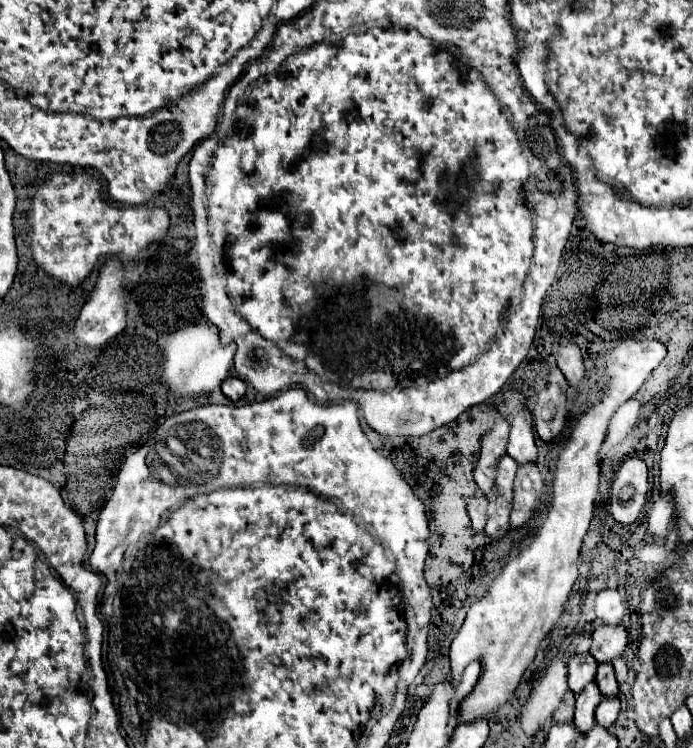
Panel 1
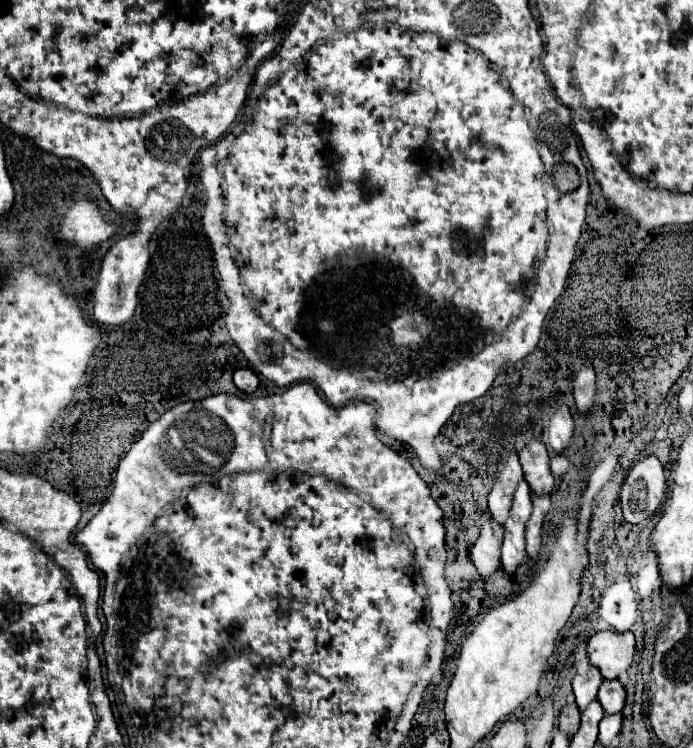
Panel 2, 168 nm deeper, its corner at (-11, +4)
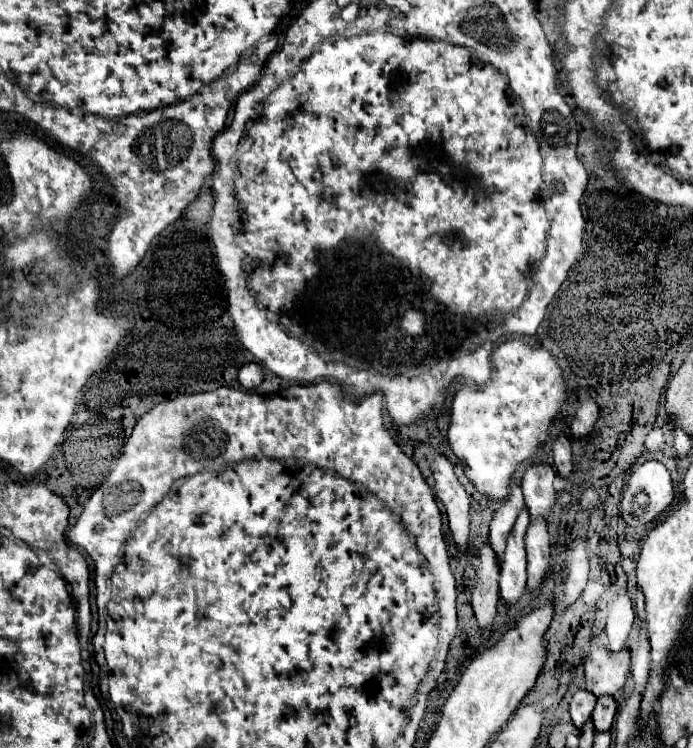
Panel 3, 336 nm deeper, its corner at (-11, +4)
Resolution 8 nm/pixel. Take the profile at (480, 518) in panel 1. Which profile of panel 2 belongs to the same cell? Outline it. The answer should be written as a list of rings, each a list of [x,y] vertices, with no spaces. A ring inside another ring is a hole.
[[[492,520],[482,522],[482,532],[470,550],[470,558],[484,580],[490,580],[490,576],[500,568],[502,536],[504,536],[504,530],[500,524]]]

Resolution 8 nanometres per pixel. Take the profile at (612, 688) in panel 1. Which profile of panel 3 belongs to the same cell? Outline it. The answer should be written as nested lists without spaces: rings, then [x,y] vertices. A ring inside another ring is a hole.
[[[604,694],[604,696],[598,698],[598,704],[596,704],[594,712],[592,712],[592,722],[594,722],[594,726],[596,726],[598,732],[612,730],[616,710],[618,710],[618,706],[616,706],[616,700],[612,696]]]

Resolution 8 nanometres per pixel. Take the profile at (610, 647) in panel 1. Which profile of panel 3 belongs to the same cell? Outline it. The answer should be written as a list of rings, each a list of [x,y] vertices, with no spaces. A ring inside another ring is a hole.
[[[604,646],[592,648],[584,660],[586,688],[596,696],[616,694],[630,674],[630,650],[610,652]]]

